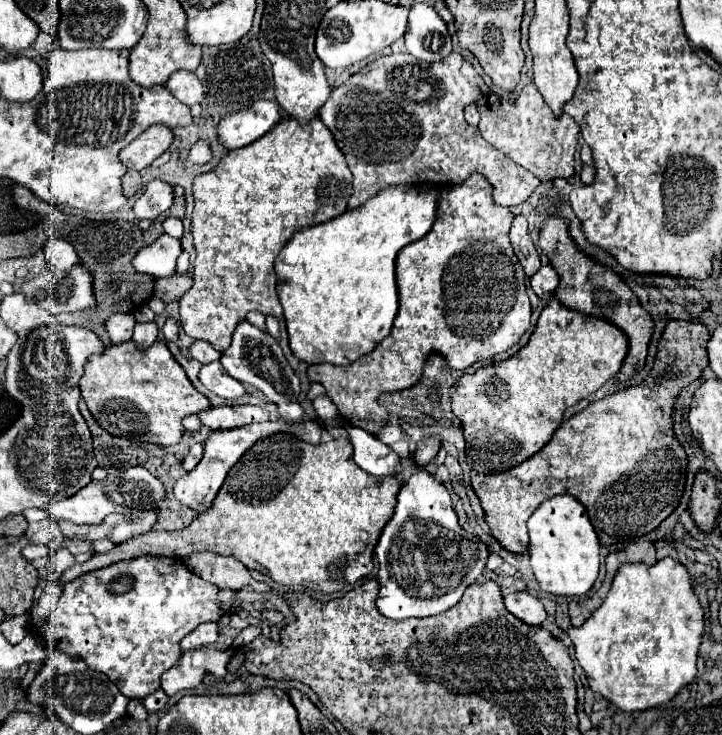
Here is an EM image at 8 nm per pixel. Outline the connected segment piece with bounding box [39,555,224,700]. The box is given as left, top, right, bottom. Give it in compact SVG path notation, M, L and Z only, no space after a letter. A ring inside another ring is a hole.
M143 555L126 562L92 570L82 574L74 582L64 586L62 598L46 619L39 632L49 644L58 650L82 658L92 670L106 674L126 698L146 698L160 688L162 672L170 670L180 658L180 642L196 626L204 622L216 622L224 616L218 600L220 588L192 574L182 559L168 556Z

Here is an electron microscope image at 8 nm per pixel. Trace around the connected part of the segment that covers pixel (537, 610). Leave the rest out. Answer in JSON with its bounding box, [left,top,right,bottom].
[504,592,548,626]

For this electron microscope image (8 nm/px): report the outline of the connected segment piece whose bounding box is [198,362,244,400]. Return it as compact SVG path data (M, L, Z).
M210 362L202 366L198 378L210 392L218 394L224 400L236 400L244 394L244 386L238 380L230 378L226 370L222 370L220 362Z

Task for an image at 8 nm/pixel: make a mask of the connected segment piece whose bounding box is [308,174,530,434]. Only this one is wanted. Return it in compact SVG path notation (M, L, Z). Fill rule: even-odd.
M472 174L466 182L448 186L440 192L436 222L430 232L418 242L408 244L396 258L400 308L390 336L380 342L374 352L358 358L350 366L316 364L308 368L310 382L318 382L326 388L328 398L336 404L340 416L348 424L360 426L360 420L364 420L366 424L372 424L372 428L368 426L368 432L376 434L378 418L374 418L374 402L380 394L400 392L418 384L426 362L426 350L442 354L450 368L464 370L478 360L494 358L494 354L508 350L520 340L530 326L530 300L524 284L526 274L508 240L512 220L514 214L494 202L492 186L482 178L482 174Z

